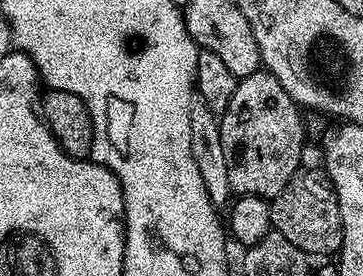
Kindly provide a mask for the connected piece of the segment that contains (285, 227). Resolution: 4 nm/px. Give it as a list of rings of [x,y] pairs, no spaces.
[[[301,171],[294,174],[290,183],[282,187],[280,194],[271,198],[270,204],[273,230],[281,233],[286,239],[290,239],[294,247],[298,247],[303,253],[309,255],[315,255],[315,253],[339,254],[344,242],[342,215],[338,207],[336,192],[333,191],[331,181],[323,172]]]

